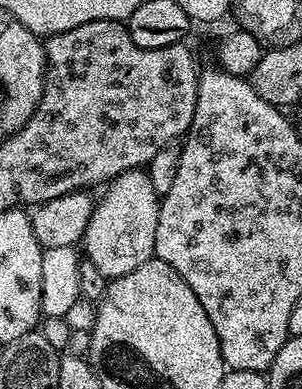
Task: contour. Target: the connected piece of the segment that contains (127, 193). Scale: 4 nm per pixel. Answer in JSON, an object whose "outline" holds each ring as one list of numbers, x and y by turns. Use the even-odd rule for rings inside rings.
{"outline":[[135,169,120,173,115,179,109,180,102,199,94,204,94,212,90,215,84,248,86,247,85,258,105,277,106,280,119,279,124,273,132,273,132,269,140,269,152,258,155,258,154,246,156,245,156,221,158,220,158,205,160,197,156,189,152,189,152,181,145,170]]}

